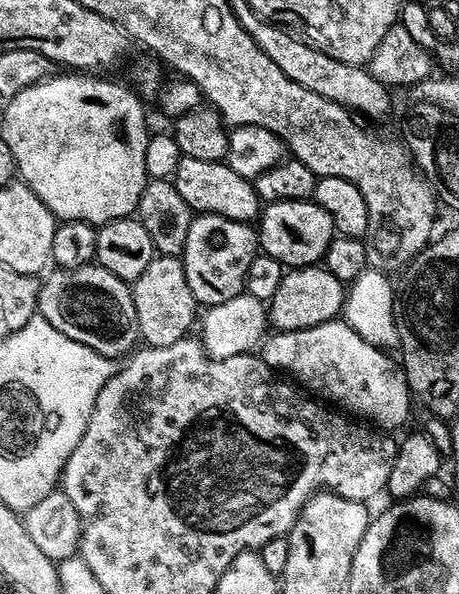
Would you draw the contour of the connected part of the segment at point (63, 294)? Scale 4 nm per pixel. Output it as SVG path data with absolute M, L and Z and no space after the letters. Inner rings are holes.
M97 262L52 271L41 280L37 314L60 329L64 337L72 337L72 341L80 341L104 357L118 361L129 356L140 339L131 284L120 281Z

